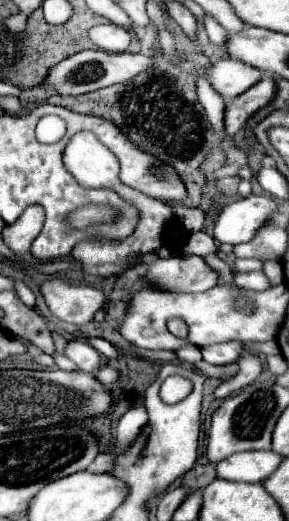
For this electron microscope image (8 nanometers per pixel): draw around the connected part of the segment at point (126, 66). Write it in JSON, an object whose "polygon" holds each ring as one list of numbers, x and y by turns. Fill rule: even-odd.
{"polygon":[[80,51,64,61,60,61,48,75,42,87,56,89,60,95,82,95,90,91,98,91,102,87,128,83,132,77,144,73,154,65,152,57,142,53,106,53,106,51]]}

